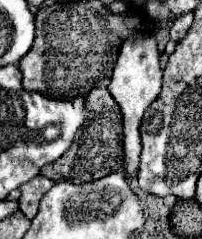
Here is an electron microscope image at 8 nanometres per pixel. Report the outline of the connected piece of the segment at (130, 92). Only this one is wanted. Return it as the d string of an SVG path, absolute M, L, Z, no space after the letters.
M153 33L147 34L142 39L126 39L117 57L113 77L109 81L109 93L117 101L121 115L123 115L123 173L125 177L137 175L139 169L139 155L141 155L141 137L139 137L139 123L145 109L155 101L161 91L161 65L157 53L157 40Z

